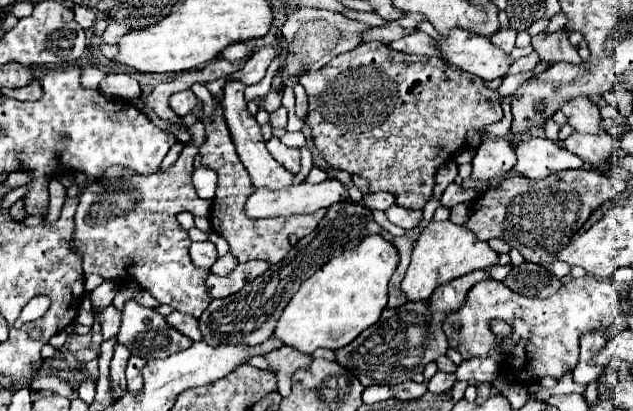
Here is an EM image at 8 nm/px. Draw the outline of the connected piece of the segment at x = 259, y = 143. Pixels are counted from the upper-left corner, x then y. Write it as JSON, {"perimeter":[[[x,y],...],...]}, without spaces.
{"perimeter":[[[227,81],[225,85],[225,97],[221,101],[223,109],[225,109],[225,121],[227,121],[227,127],[229,127],[229,133],[231,133],[231,139],[233,139],[233,145],[237,149],[237,155],[241,159],[241,163],[245,165],[249,177],[251,177],[251,183],[253,187],[265,187],[265,189],[271,189],[271,191],[277,191],[277,189],[283,189],[283,187],[289,187],[293,185],[293,173],[289,173],[283,165],[279,165],[271,155],[269,151],[265,149],[265,139],[261,135],[261,125],[255,121],[255,117],[249,113],[247,109],[247,101],[243,97],[243,85],[241,81]]]}

